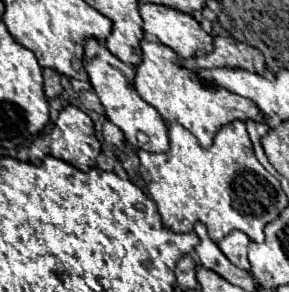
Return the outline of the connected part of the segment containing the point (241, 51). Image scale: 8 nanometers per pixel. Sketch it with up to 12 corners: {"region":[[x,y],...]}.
{"region":[[214,37],[196,69],[238,67],[264,73],[264,57],[234,37]]}

